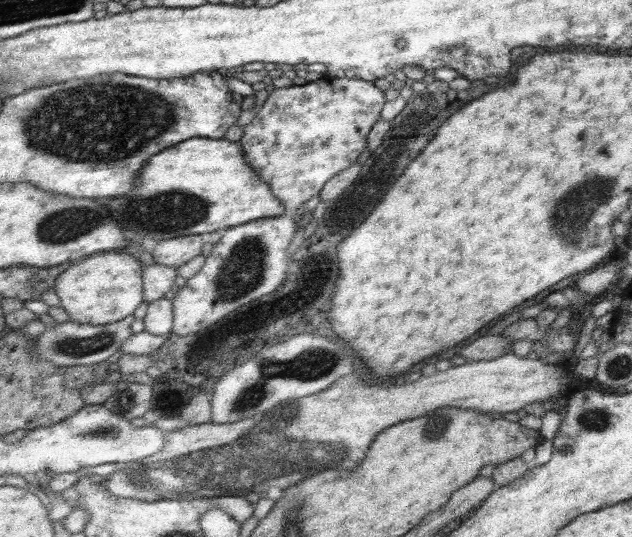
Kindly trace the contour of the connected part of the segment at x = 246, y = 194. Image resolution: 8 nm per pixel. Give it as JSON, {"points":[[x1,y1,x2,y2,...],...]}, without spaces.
{"points":[[189,138,153,154,137,176,133,190,107,198,107,204,103,204,113,220,137,238,158,241,187,235,205,237,219,228,277,216,284,209,269,193,269,187,247,166,237,141]]}

